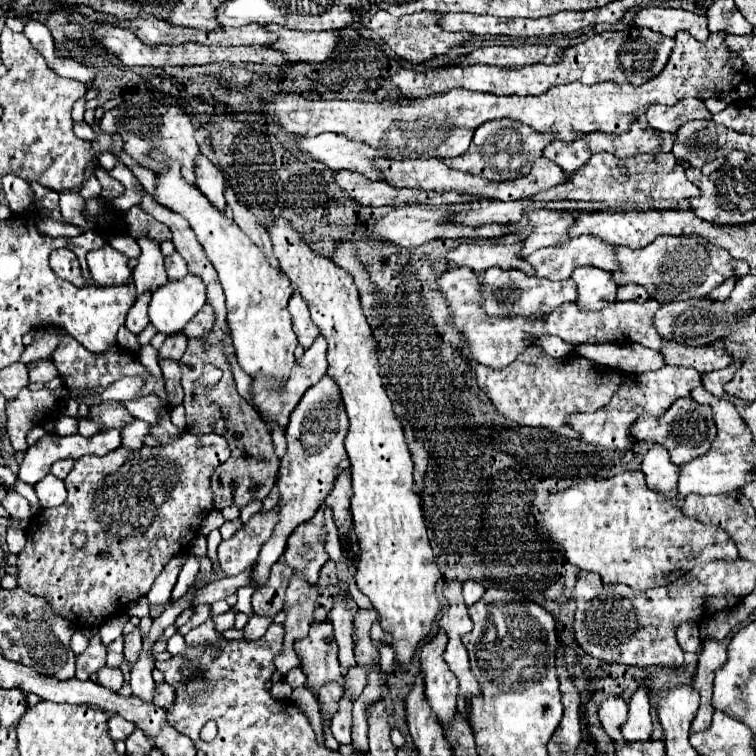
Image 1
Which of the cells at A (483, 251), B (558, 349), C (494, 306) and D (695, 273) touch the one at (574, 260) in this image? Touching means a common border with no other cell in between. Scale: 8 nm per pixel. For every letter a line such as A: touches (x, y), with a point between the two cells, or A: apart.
A: touches (531, 265)
B: apart
C: touches (552, 279)
D: touches (618, 260)

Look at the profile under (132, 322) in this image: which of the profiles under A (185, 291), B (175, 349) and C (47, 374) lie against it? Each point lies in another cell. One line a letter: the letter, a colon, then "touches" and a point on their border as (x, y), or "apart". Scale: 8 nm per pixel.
A: touches (148, 308)
B: apart
C: apart

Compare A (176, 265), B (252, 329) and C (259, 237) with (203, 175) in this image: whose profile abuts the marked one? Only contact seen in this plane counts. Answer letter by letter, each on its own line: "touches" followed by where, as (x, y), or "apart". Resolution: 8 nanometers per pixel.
A: apart
B: touches (208, 199)
C: touches (224, 197)

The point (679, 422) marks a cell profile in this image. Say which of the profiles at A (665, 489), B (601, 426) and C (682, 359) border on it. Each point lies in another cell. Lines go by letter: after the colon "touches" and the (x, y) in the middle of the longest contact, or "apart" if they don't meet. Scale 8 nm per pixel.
A: touches (667, 453)
B: touches (654, 415)
C: apart

